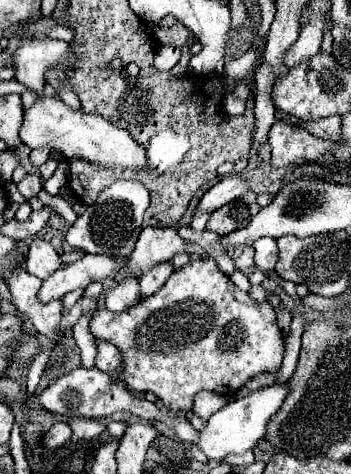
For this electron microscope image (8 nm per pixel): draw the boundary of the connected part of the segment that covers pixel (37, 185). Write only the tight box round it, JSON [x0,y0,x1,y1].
[17,174,43,200]

